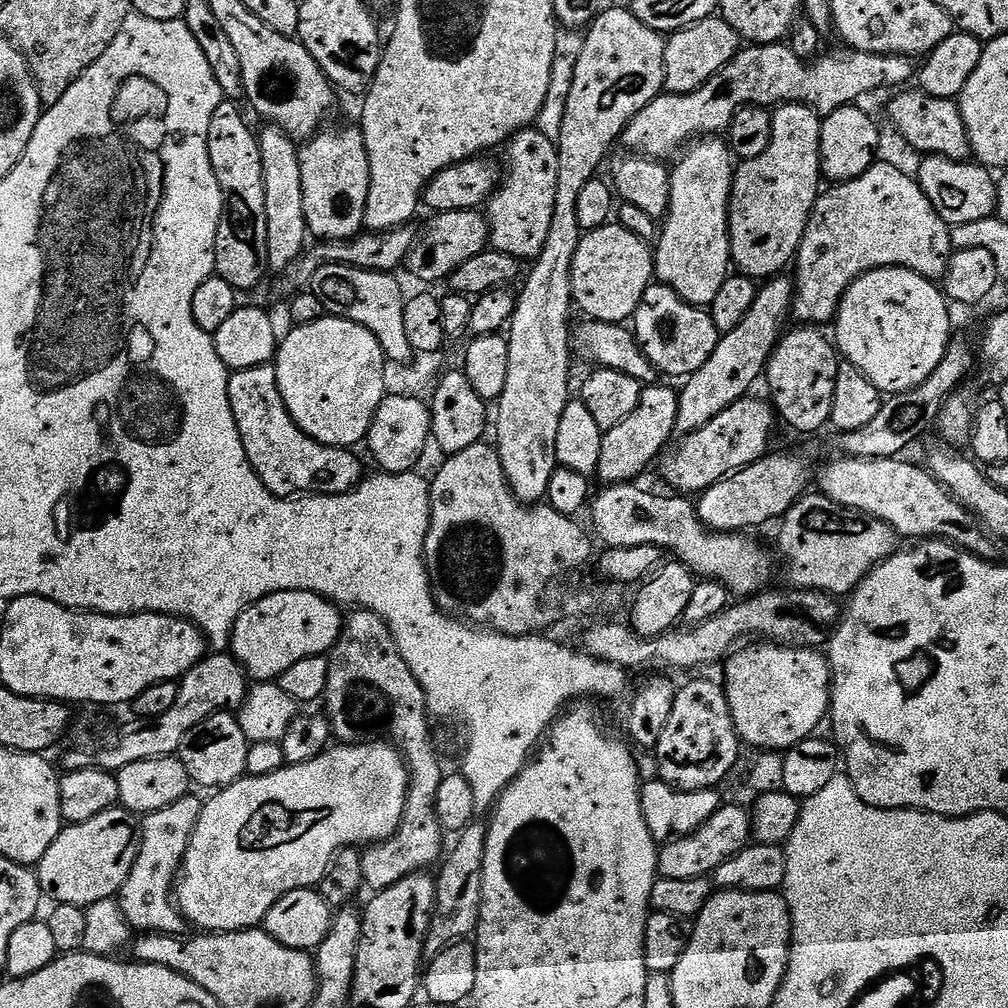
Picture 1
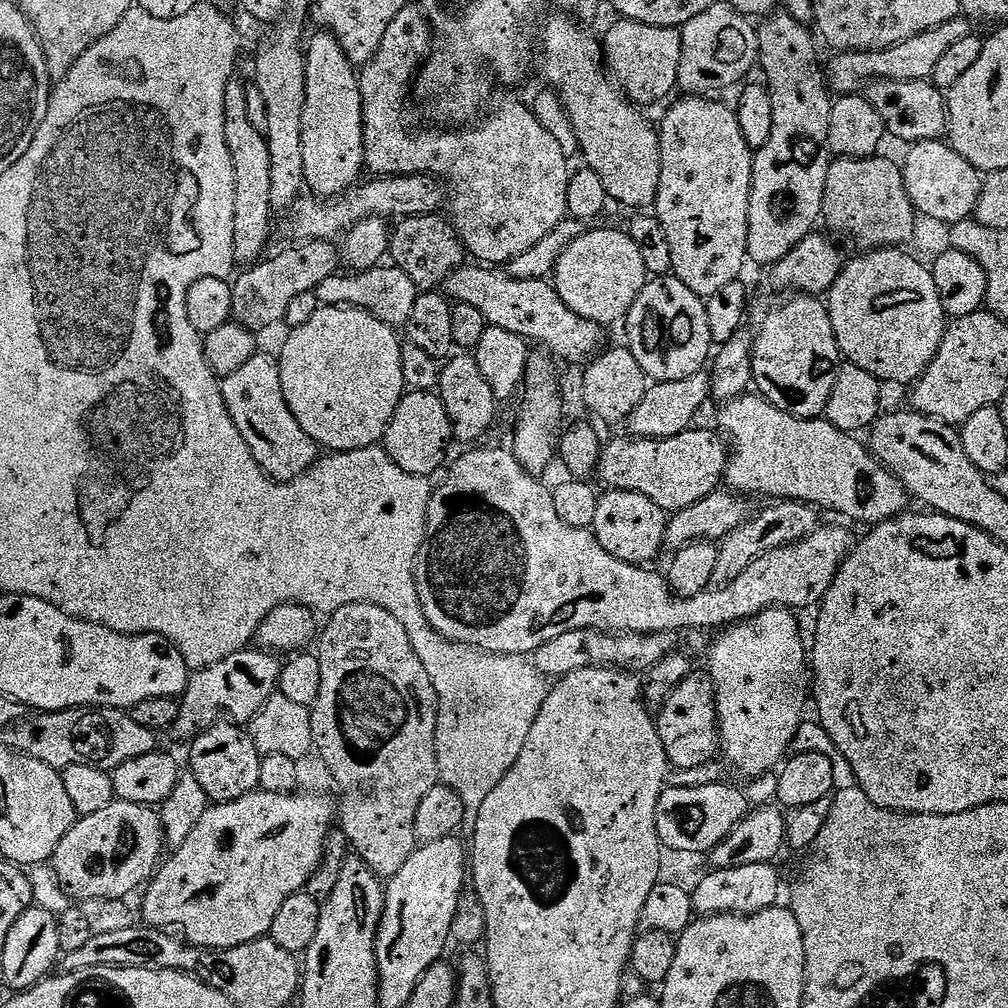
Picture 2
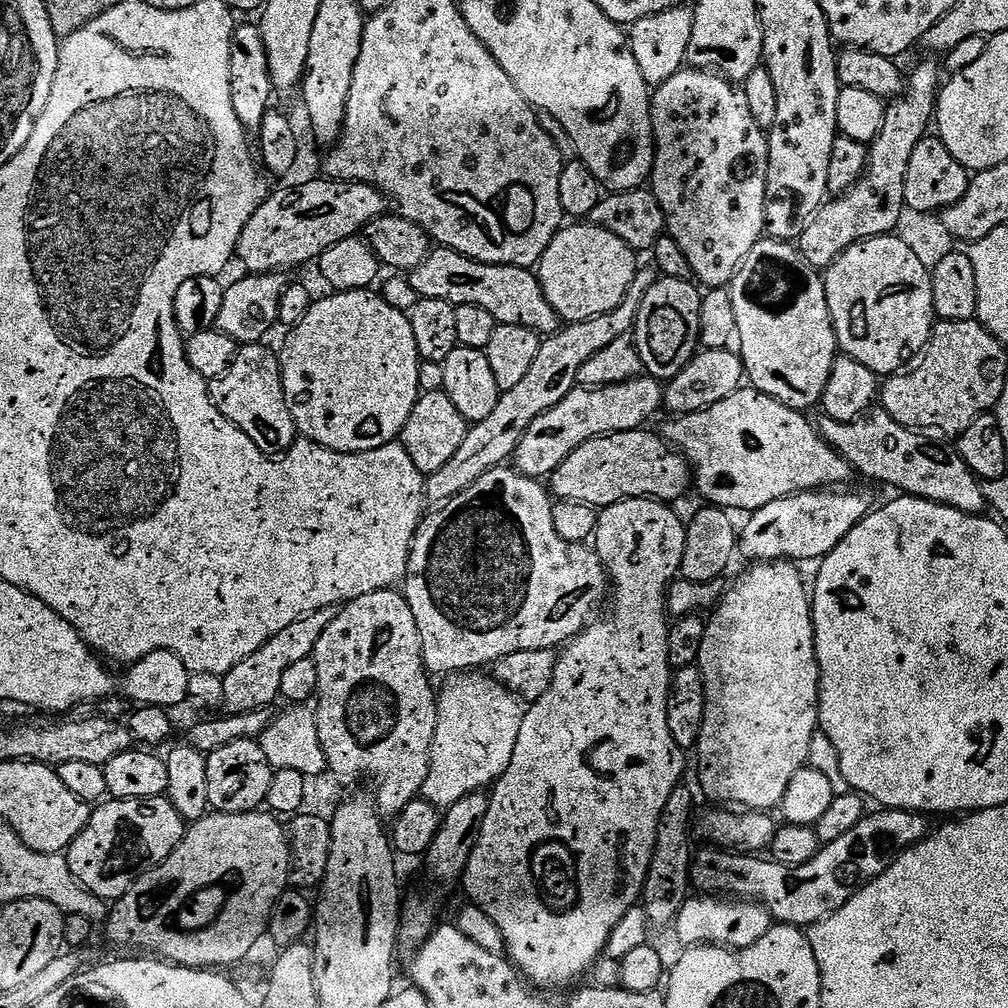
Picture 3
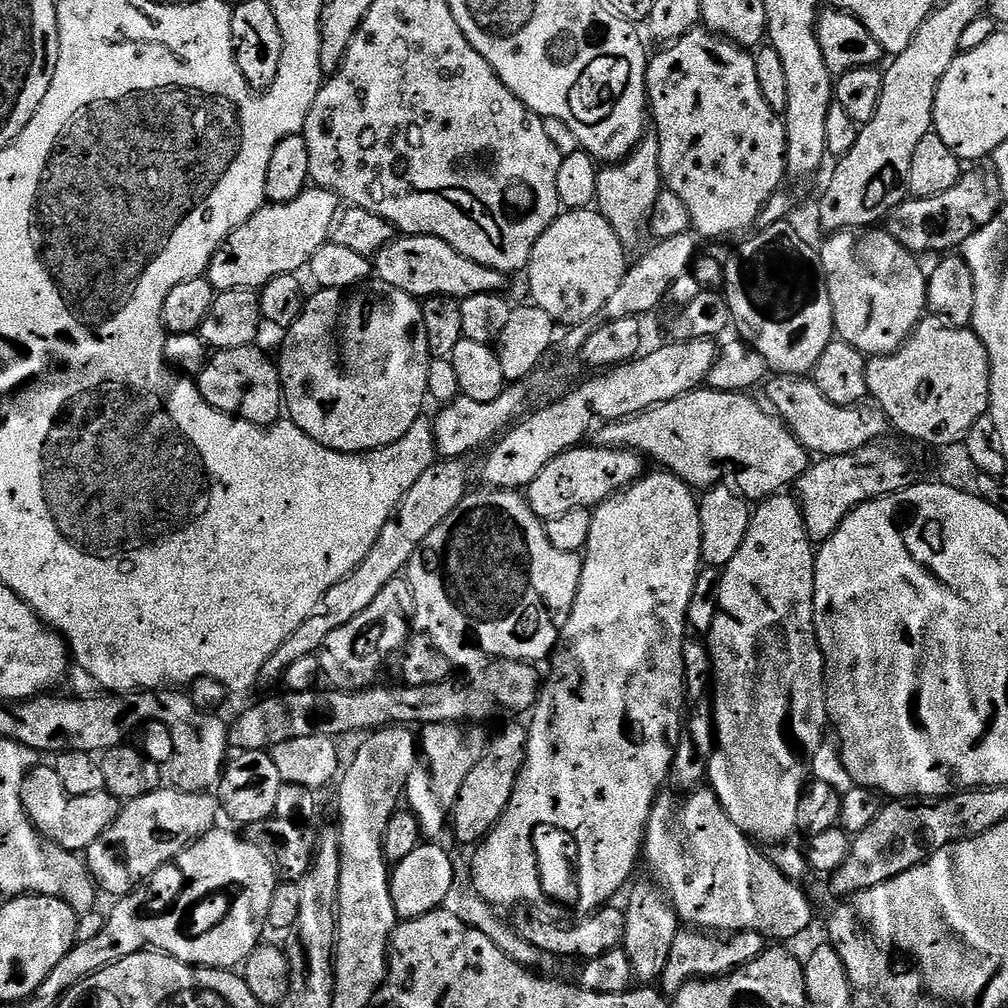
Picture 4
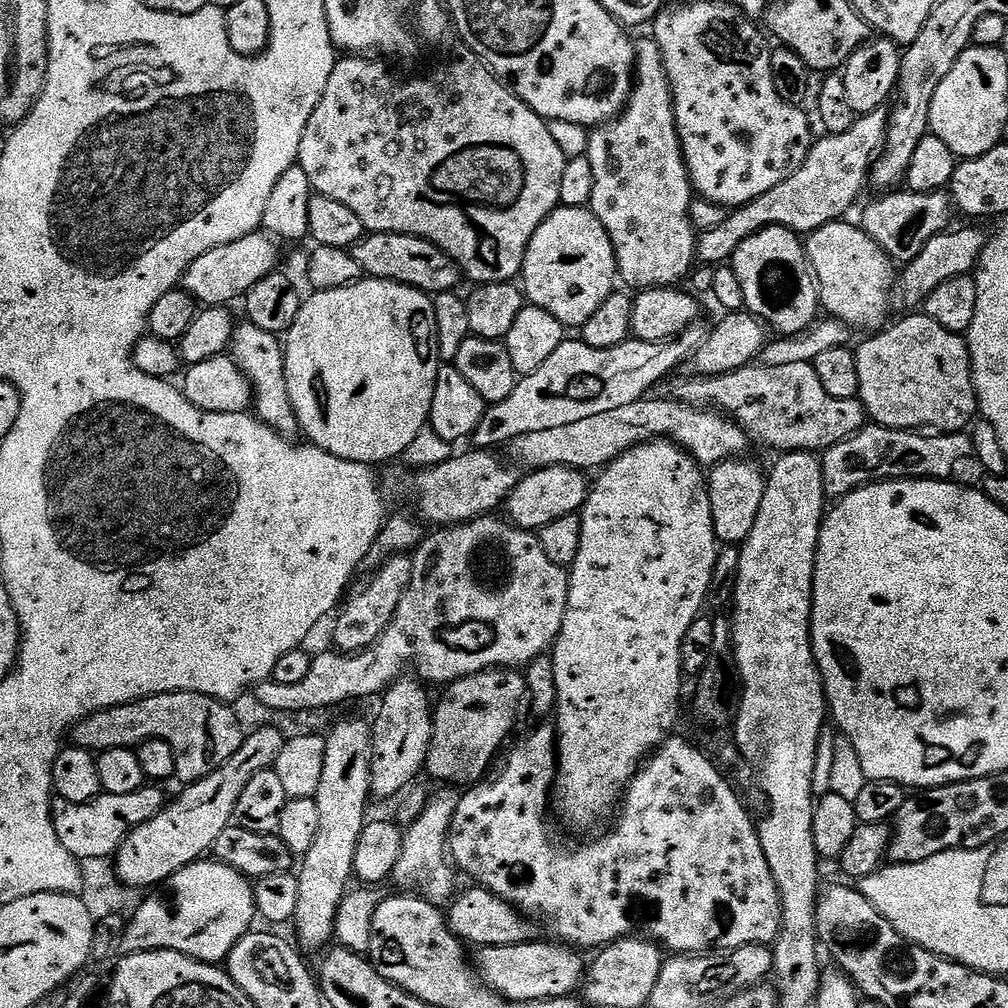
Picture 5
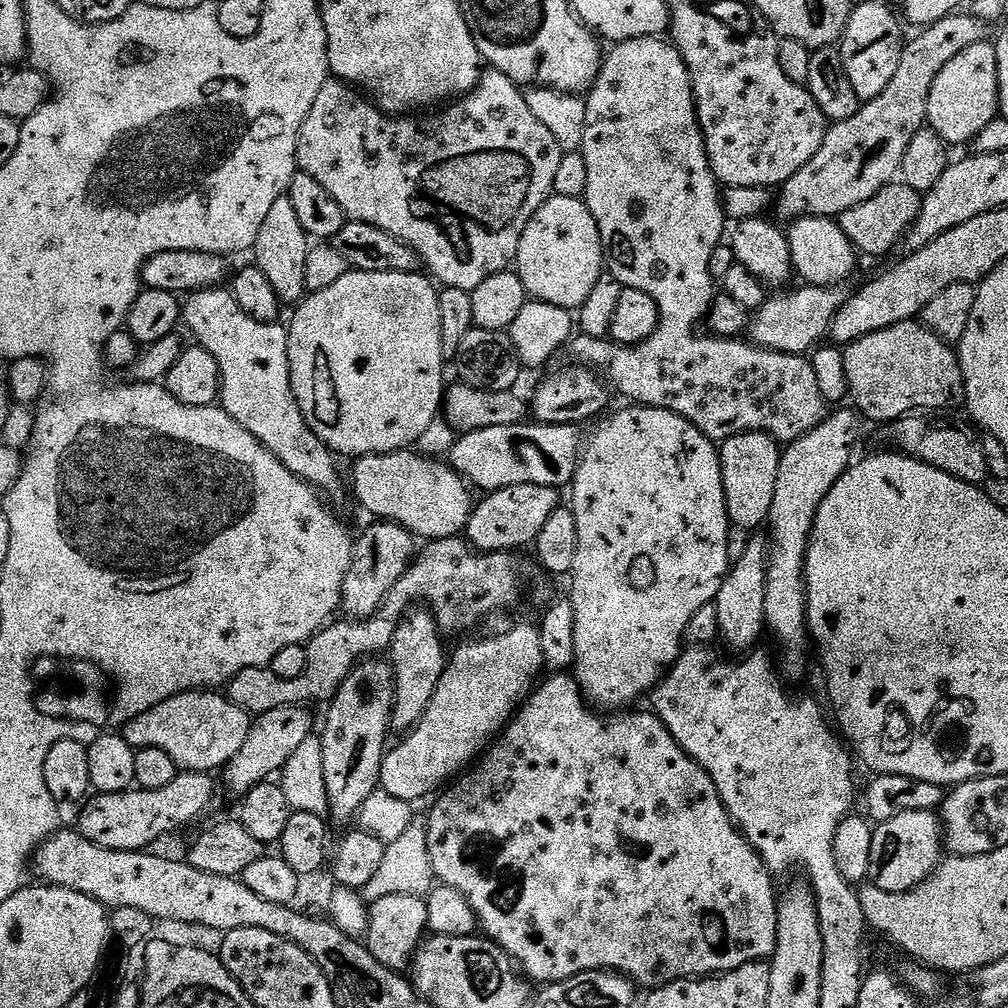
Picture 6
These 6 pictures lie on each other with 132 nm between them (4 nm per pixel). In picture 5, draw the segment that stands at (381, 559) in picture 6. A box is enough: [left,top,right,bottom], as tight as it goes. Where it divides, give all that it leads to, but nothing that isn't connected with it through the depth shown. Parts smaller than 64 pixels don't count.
[332,554,412,654]

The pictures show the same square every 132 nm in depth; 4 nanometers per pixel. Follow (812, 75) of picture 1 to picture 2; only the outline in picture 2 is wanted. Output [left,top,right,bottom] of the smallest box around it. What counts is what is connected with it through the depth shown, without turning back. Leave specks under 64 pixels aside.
[826,18,969,94]

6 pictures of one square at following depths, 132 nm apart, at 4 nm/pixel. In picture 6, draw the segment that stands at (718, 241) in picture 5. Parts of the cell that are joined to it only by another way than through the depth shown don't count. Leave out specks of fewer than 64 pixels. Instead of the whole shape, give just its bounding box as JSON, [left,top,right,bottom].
[774,10,989,222]

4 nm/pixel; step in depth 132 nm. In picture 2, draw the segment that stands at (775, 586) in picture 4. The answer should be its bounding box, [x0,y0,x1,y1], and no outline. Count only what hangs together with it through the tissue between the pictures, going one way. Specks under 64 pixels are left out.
[707,608,806,776]

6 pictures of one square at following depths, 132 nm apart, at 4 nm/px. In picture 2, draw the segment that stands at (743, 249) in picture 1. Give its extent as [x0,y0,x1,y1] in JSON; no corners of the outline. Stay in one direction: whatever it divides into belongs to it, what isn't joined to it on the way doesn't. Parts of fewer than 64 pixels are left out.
[748,14,834,266]

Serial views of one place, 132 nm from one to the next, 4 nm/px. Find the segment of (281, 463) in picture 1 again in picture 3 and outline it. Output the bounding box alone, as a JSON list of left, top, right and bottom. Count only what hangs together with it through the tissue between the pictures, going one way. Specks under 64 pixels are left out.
[208,342,298,458]

